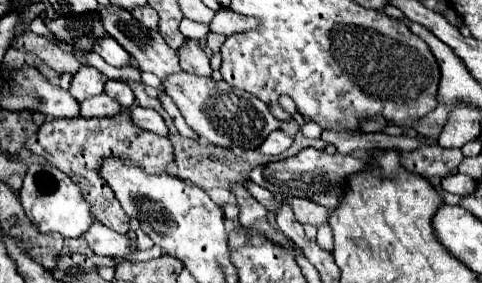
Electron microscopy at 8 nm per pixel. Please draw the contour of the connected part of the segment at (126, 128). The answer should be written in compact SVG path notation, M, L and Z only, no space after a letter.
M123 109L113 117L101 117L101 119L77 117L77 119L45 121L37 129L37 133L23 143L23 147L35 155L45 157L53 167L57 167L71 181L75 181L81 187L85 201L91 205L91 215L117 233L129 231L129 217L121 209L119 201L115 199L113 189L99 175L99 161L111 159L111 157L121 161L133 161L139 167L143 167L147 173L159 175L159 173L167 173L167 165L175 159L169 139L135 127L129 109Z

